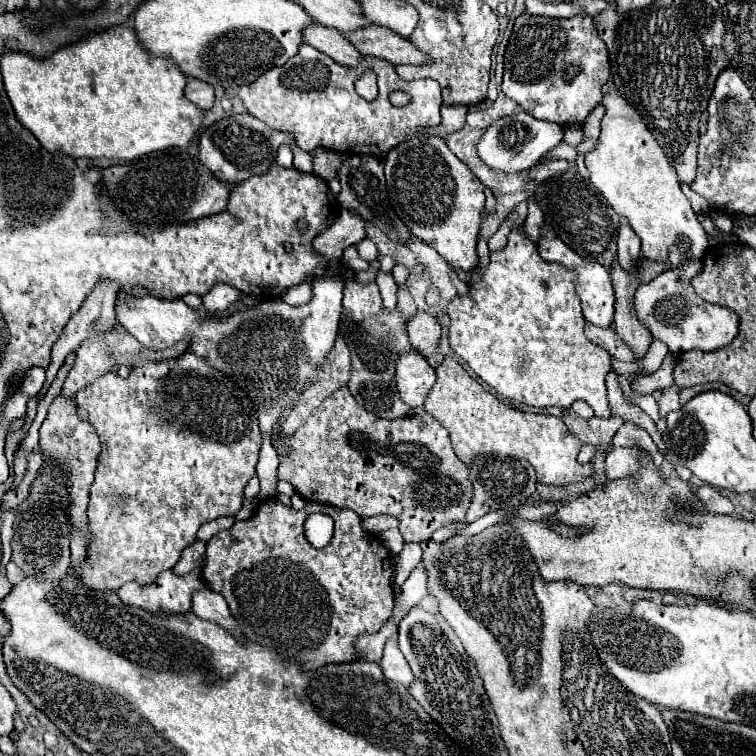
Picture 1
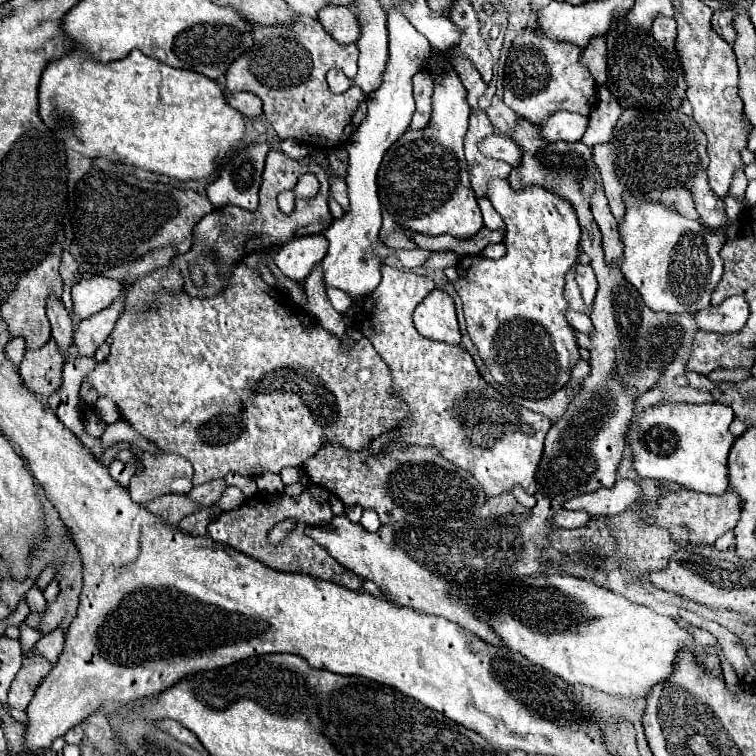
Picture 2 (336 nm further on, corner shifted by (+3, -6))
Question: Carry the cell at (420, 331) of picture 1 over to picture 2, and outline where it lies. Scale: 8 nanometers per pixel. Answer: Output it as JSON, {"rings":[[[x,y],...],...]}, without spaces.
{"rings":[[[433,289],[415,309],[415,327],[419,333],[427,339],[435,341],[445,341],[451,345],[461,343],[461,333],[457,325],[457,315],[455,315],[455,305],[453,299],[441,291]]]}

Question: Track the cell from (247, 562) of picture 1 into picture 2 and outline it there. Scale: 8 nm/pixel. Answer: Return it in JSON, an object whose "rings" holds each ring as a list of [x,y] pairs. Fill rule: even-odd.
{"rings":[[[303,491],[299,497],[289,497],[285,493],[257,493],[251,499],[247,499],[239,509],[221,513],[215,521],[209,523],[207,531],[215,541],[225,543],[245,555],[251,555],[253,559],[265,563],[271,569],[287,573],[305,573],[317,579],[349,587],[353,591],[361,591],[361,579],[353,571],[341,567],[323,547],[319,547],[311,537],[305,535],[307,525],[323,525],[331,519],[331,515],[333,513],[329,509],[329,503],[315,499],[309,491]],[[285,519],[293,519],[295,529],[283,539],[283,543],[269,543],[269,531]]]}

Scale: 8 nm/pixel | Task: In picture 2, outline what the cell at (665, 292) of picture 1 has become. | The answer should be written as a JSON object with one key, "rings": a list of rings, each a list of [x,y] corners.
{"rings":[[[739,295],[725,299],[721,305],[697,313],[697,325],[701,331],[715,331],[715,333],[737,333],[743,329],[749,317],[749,303]]]}

